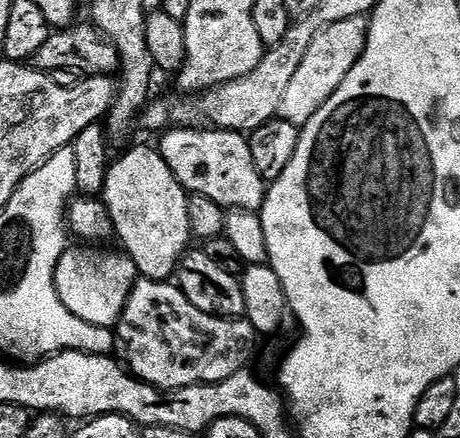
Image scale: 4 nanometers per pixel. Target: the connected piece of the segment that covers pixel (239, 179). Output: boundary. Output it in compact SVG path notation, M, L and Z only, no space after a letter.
M190 125L175 126L156 143L156 149L164 157L168 169L172 169L176 181L180 181L189 194L208 197L223 209L261 212L268 185L252 162L249 138L241 131L194 130L198 129Z

